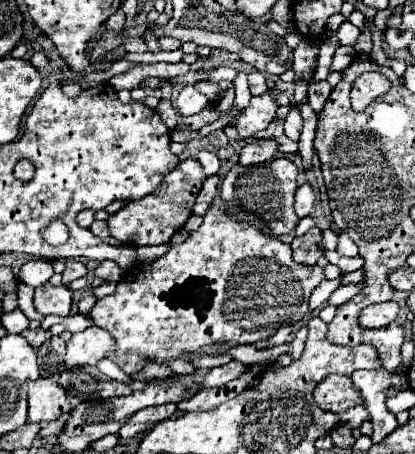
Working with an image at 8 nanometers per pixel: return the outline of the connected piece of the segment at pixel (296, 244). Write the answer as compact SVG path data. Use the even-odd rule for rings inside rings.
M316 225L302 237L296 237L292 241L294 261L298 261L302 265L316 265L316 261L324 255L320 239L322 239L322 231Z

